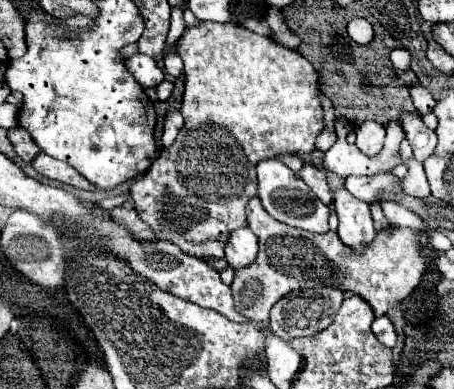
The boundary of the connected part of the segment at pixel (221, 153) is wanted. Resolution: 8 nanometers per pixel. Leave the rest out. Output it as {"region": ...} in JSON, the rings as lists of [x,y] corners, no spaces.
{"region":[[[200,22],[200,26],[188,26],[182,34],[182,38],[178,40],[178,52],[180,58],[184,60],[184,74],[186,74],[186,90],[184,90],[184,100],[182,100],[182,116],[184,116],[184,128],[180,130],[178,138],[174,140],[174,144],[166,150],[162,150],[160,158],[154,160],[154,164],[150,166],[150,170],[132,184],[130,194],[134,200],[134,208],[138,210],[140,218],[146,220],[146,224],[156,230],[156,240],[168,240],[174,242],[176,246],[180,246],[182,250],[186,250],[186,254],[194,254],[198,258],[206,258],[206,256],[214,256],[214,258],[222,258],[224,256],[224,244],[230,238],[230,234],[238,228],[248,226],[246,220],[246,204],[250,198],[254,198],[258,194],[256,188],[256,164],[260,160],[266,158],[276,158],[278,154],[312,154],[316,150],[316,136],[326,128],[326,120],[324,120],[324,112],[318,100],[318,72],[312,68],[312,64],[298,52],[298,50],[290,50],[284,48],[280,44],[276,44],[270,36],[260,36],[254,34],[242,26],[236,24],[216,24],[216,22]]]}

